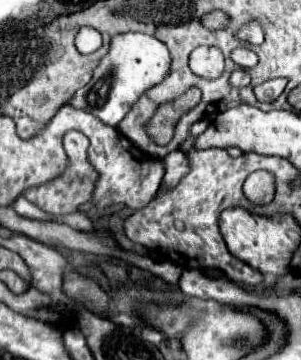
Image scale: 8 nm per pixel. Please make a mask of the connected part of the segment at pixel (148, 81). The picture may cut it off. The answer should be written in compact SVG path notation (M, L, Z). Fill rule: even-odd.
M128 32L114 36L110 46L112 50L108 50L104 58L100 58L98 68L94 68L90 84L86 84L76 92L70 106L88 110L90 114L98 116L104 124L116 126L148 88L154 88L166 78L170 70L170 54L166 44L142 32Z

